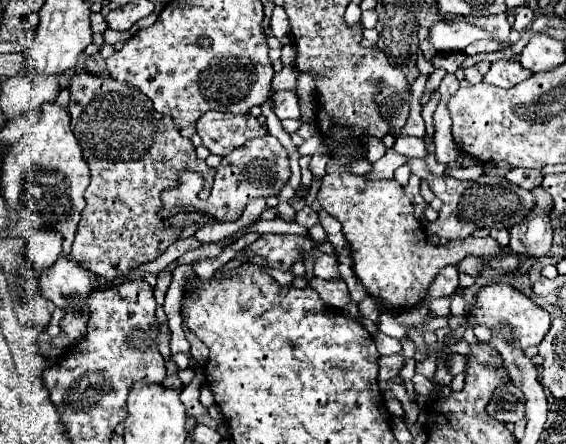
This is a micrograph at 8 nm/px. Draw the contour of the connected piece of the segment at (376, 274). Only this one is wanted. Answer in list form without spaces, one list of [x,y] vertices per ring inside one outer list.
[[[337,155],[327,163],[327,175],[319,187],[317,199],[321,207],[343,225],[345,239],[351,245],[353,271],[369,295],[391,304],[397,309],[411,309],[423,303],[437,273],[447,265],[457,265],[467,255],[485,261],[503,255],[501,245],[493,237],[469,237],[447,245],[429,245],[421,223],[413,217],[413,203],[403,187],[391,181],[367,181],[351,175],[345,167],[337,167]]]

